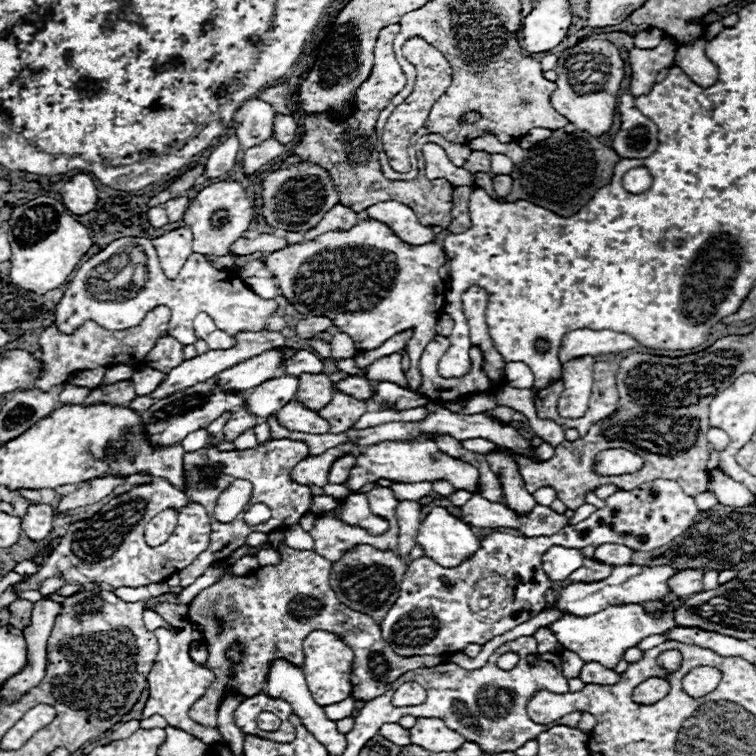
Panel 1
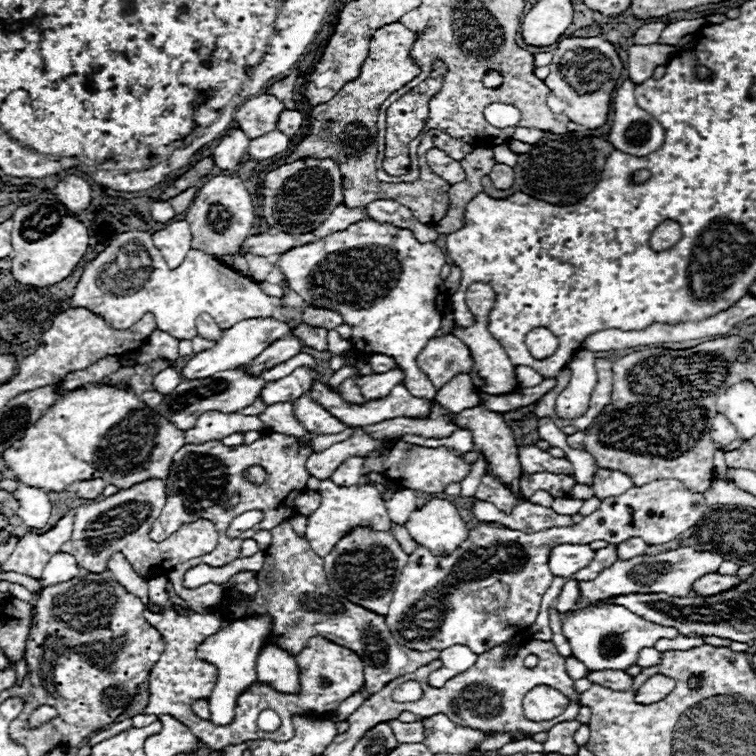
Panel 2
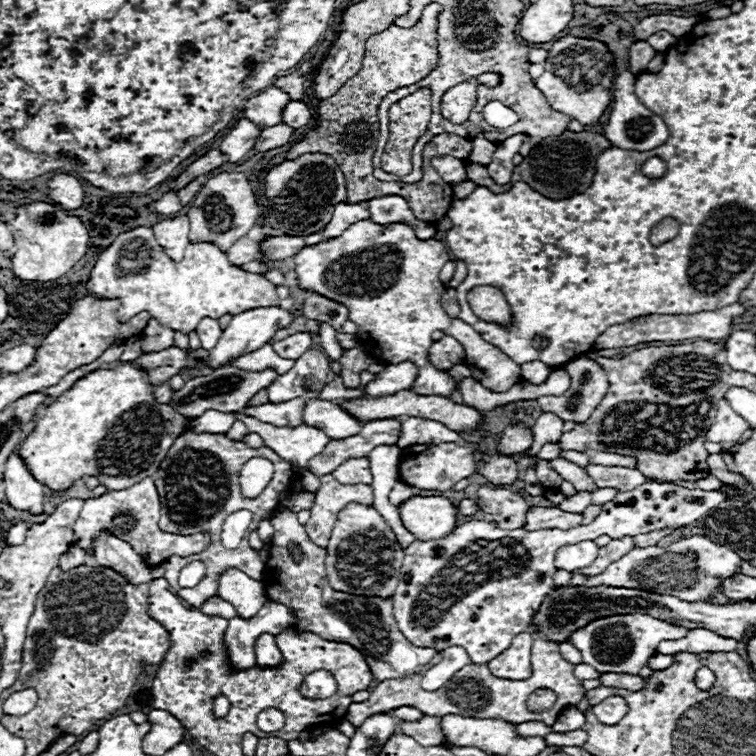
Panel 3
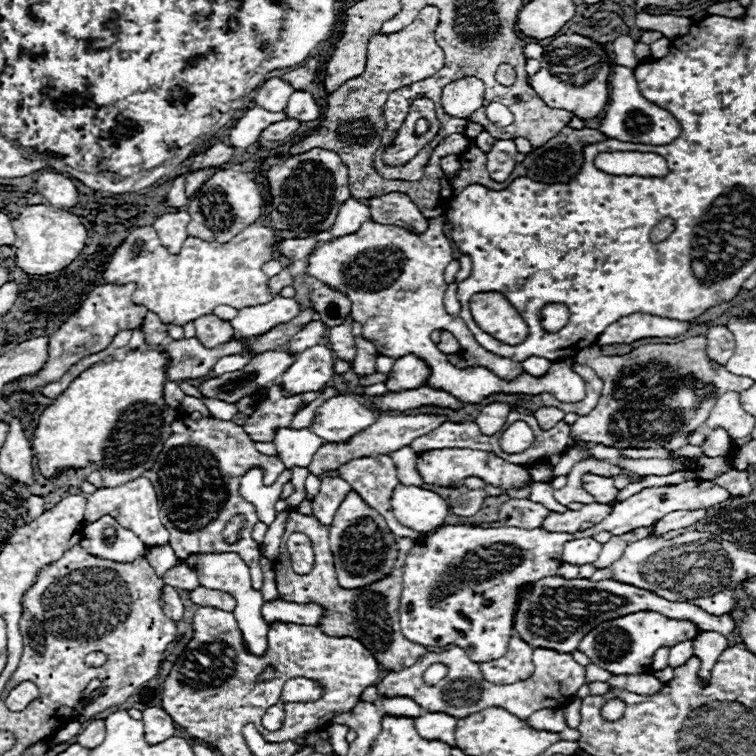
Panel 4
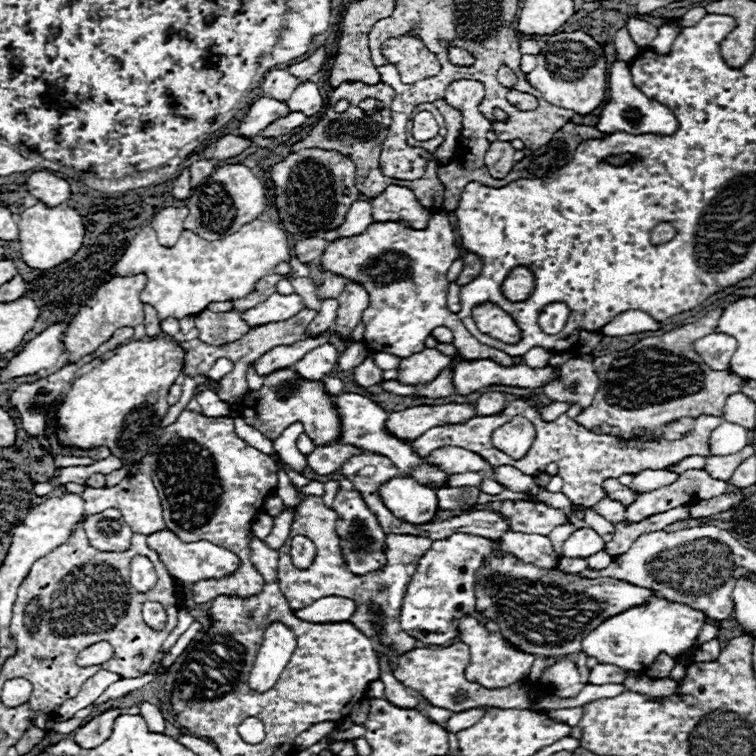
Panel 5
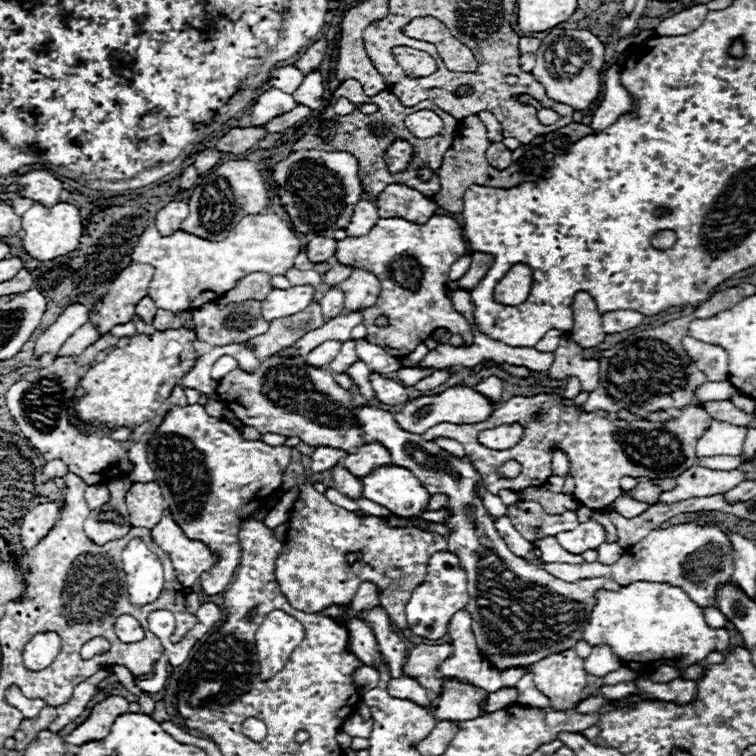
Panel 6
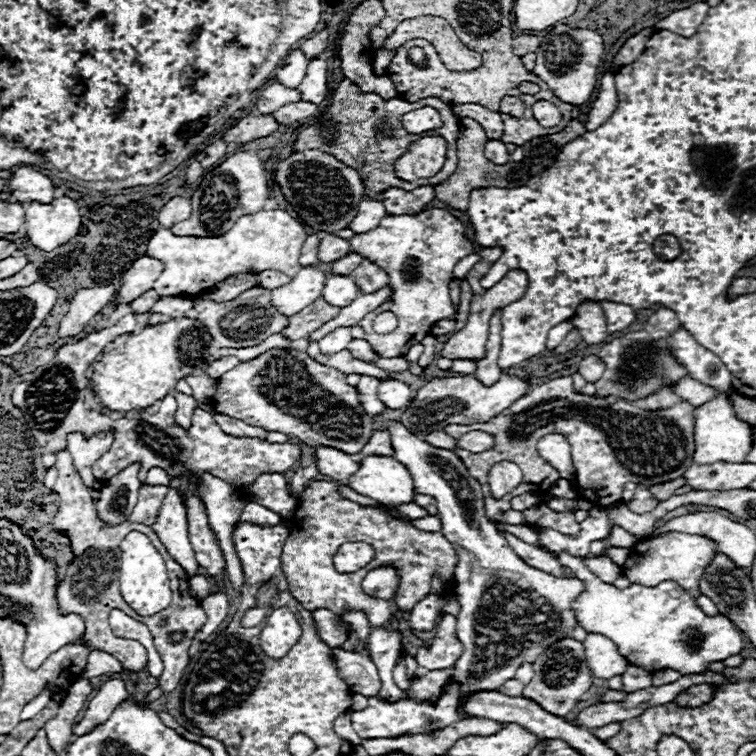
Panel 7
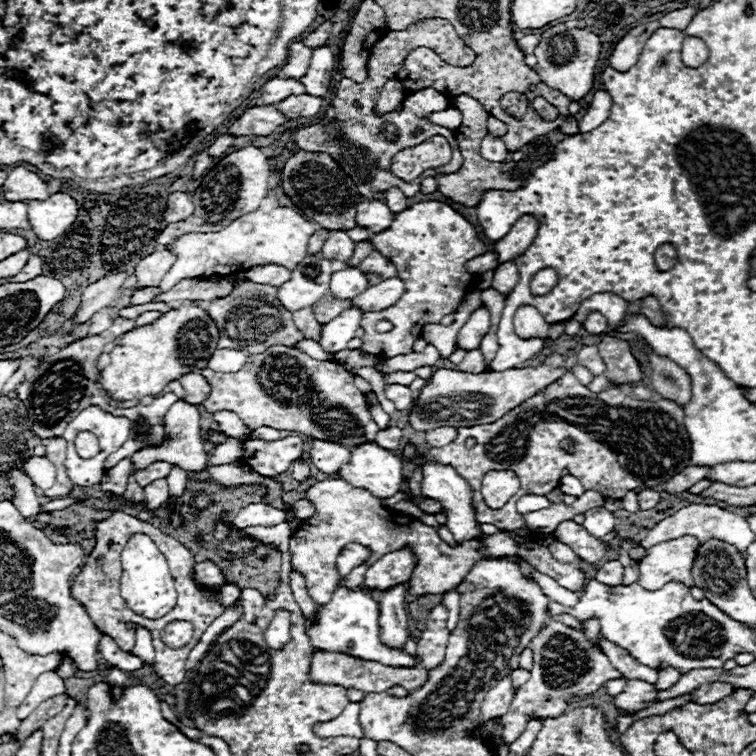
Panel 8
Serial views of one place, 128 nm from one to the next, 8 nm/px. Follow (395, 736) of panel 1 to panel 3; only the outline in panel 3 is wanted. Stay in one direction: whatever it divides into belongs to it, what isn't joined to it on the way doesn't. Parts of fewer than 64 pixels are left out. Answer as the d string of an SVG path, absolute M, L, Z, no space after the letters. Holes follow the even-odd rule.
M422 716L416 722L400 722L400 732L414 738L422 746L440 744L442 732L440 732L440 718L438 716Z

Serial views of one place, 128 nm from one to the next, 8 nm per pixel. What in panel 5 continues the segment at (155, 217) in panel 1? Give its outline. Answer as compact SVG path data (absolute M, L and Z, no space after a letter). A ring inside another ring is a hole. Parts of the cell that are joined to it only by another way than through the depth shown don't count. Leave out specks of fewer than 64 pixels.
M186 168L186 170L182 170L182 174L174 180L172 196L178 198L178 200L186 200L186 198L190 198L190 192L192 192L192 188L190 188L190 172L188 172L188 168Z

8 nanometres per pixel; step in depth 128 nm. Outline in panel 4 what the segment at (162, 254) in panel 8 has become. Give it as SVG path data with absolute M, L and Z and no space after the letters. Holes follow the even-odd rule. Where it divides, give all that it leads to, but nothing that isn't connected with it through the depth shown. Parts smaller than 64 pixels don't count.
M104 284L94 288L88 298L80 304L80 308L70 316L70 320L66 320L66 324L62 324L58 328L58 332L54 332L48 340L48 360L44 364L44 368L40 372L36 372L34 376L22 376L18 380L8 382L2 388L2 396L10 396L16 390L24 390L24 392L32 392L38 386L46 386L48 382L56 382L62 378L62 374L76 364L78 360L96 354L100 350L104 350L112 338L120 332L120 330L134 330L142 324L144 316L146 316L146 308L144 306L136 306L132 304L132 292L134 292L136 284L126 284L126 286L114 286L114 284Z

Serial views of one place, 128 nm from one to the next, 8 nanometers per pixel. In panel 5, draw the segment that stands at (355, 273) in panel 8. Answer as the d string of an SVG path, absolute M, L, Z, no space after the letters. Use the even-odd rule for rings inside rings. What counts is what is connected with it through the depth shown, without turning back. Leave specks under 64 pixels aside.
M324 300L318 316L306 326L306 334L304 336L318 336L318 334L330 330L334 326L334 320L336 320L336 310L338 310L338 302L336 300Z

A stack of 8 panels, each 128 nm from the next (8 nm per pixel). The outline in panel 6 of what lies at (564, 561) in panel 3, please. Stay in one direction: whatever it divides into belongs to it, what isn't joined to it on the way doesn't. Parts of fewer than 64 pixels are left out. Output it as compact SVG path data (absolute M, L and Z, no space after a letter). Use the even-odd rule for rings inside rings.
M588 520L584 524L580 524L574 530L568 532L560 532L558 534L558 542L562 544L562 548L566 548L572 554L582 554L586 550L596 550L602 542L606 542L606 532L604 528L594 522Z

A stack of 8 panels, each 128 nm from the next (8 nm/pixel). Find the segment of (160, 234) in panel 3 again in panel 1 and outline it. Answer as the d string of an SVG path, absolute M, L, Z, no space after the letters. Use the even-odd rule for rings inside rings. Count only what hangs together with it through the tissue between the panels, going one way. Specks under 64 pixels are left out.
M176 228L164 236L152 240L162 272L168 278L178 276L186 258L192 254L192 232L190 228Z

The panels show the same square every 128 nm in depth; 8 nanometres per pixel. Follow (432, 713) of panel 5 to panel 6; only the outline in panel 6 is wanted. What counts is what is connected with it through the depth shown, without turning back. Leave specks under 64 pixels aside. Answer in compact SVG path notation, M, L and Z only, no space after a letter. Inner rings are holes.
M402 676L402 678L392 678L388 684L388 692L396 698L408 698L412 702L418 702L420 706L424 706L428 712L436 710L436 702L430 698L428 690L422 688L414 678Z

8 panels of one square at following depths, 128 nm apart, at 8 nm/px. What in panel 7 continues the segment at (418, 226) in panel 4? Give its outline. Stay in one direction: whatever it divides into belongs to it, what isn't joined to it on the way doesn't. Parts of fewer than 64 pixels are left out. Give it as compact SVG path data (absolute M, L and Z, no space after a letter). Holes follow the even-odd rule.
M422 186L412 192L406 192L402 188L388 188L386 192L382 192L386 214L418 214L432 200L434 200L434 188L430 186Z

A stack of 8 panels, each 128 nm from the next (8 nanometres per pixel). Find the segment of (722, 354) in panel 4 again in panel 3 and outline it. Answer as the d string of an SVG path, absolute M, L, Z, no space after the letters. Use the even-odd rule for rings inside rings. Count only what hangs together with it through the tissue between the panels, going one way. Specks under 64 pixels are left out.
M734 302L726 308L690 314L690 316L644 316L638 320L630 320L626 324L610 326L606 332L602 332L596 342L594 350L604 348L624 348L624 346L636 346L640 342L666 342L666 340L688 340L688 338L702 338L702 340L726 340L732 330L732 320L742 316L746 308L740 302Z

